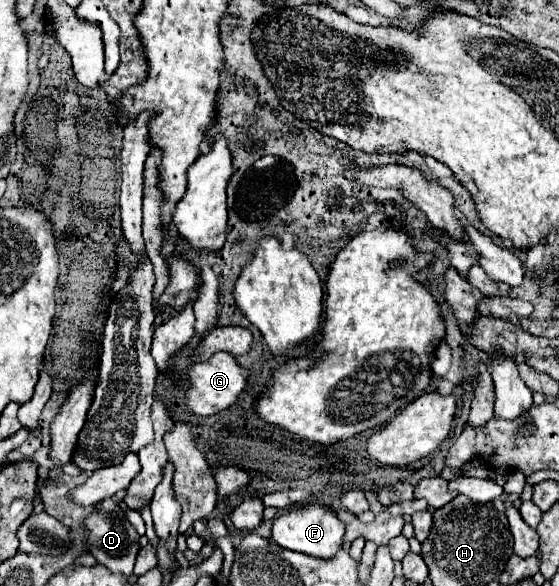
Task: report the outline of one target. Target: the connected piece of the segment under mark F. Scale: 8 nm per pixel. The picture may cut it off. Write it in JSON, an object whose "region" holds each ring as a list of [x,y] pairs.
{"region":[[[320,502],[304,504],[302,508],[292,508],[278,516],[272,524],[272,540],[288,550],[302,552],[314,558],[332,558],[342,548],[342,536],[344,536],[344,524],[338,520],[336,512]]]}

